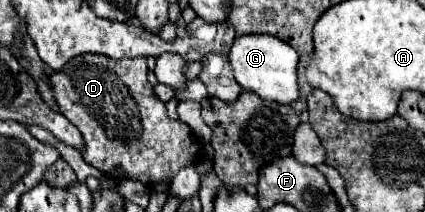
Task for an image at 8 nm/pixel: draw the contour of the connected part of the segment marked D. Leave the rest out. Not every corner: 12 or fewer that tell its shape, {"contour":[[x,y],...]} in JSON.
{"contour":[[83,55],[49,79],[101,173],[153,187],[197,161],[145,57]]}

